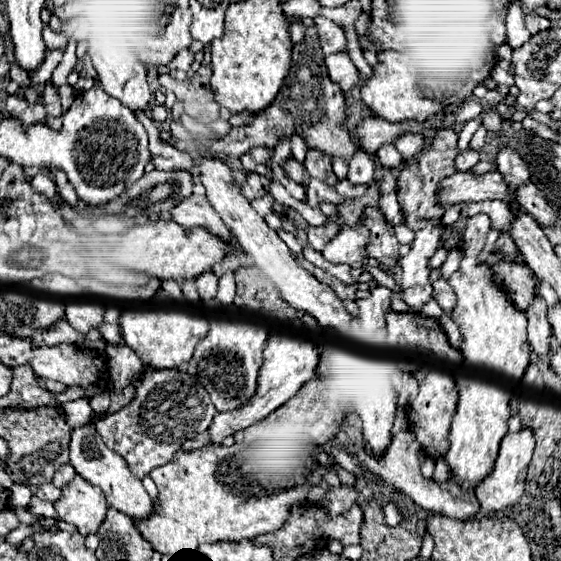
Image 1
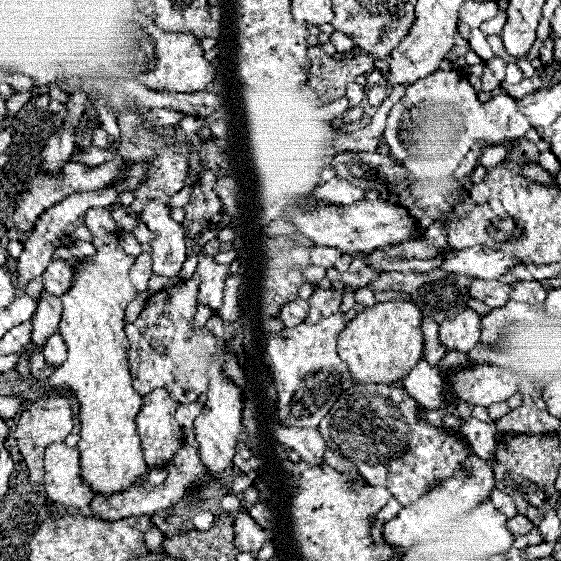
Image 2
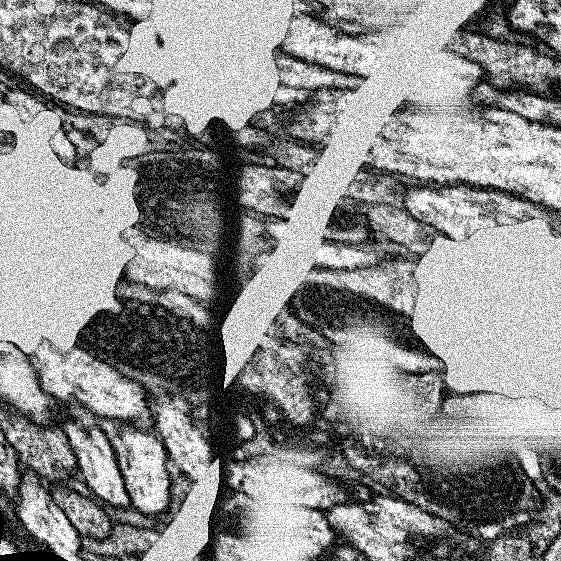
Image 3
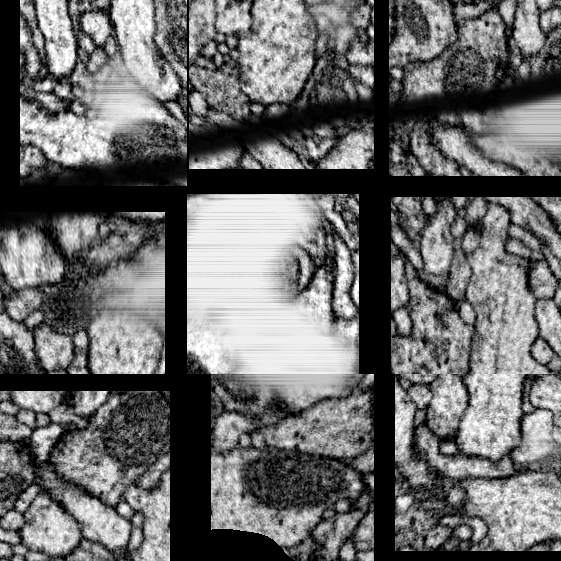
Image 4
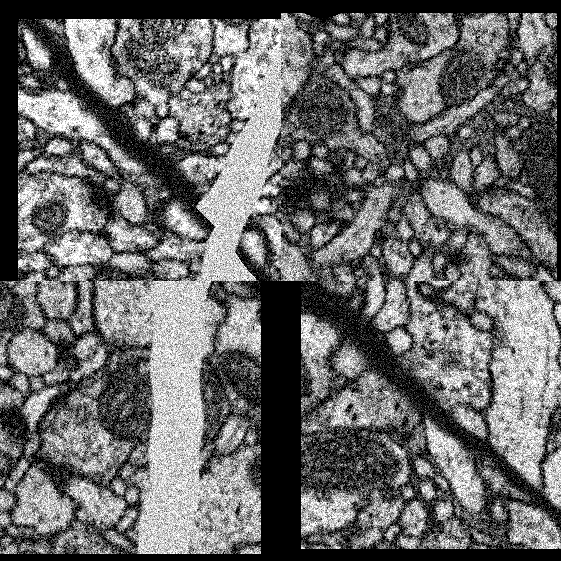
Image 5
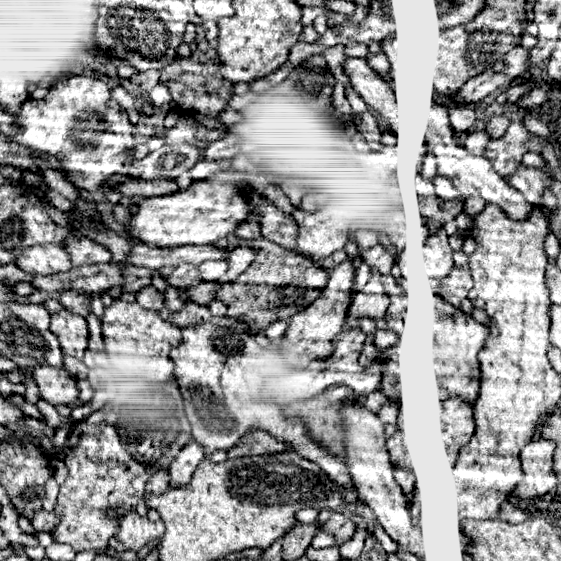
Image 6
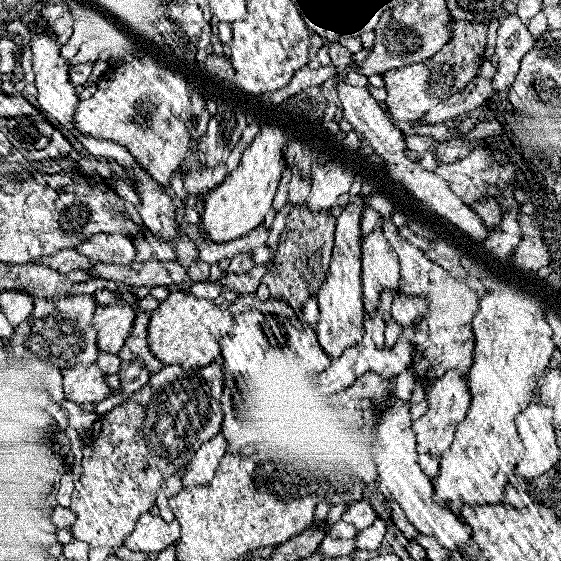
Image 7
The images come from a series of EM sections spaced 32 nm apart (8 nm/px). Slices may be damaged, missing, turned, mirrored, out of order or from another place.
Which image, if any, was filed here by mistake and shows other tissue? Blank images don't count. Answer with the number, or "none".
3

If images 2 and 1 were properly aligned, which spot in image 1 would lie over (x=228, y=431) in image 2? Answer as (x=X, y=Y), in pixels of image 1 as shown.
(x=368, y=408)

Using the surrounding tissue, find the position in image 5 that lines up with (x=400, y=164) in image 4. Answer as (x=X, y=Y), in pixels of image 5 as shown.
(x=393, y=227)

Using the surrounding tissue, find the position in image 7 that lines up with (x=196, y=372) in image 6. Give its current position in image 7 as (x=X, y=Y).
(x=240, y=356)

